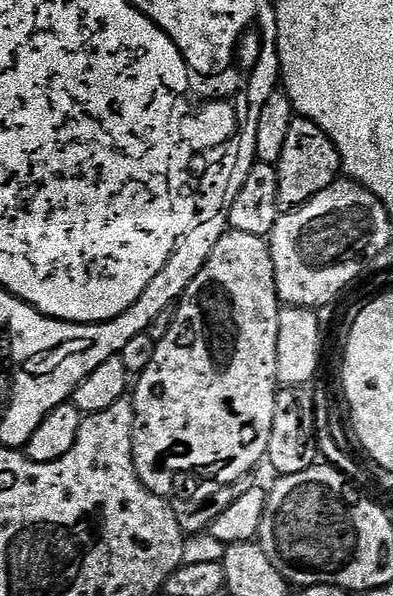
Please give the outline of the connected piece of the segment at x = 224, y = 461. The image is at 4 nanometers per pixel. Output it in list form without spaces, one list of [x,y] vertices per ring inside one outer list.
[[[227,229],[212,248],[204,268],[200,268],[200,276],[182,293],[172,328],[157,343],[152,364],[137,375],[132,386],[132,456],[140,480],[153,494],[169,499],[175,493],[174,478],[181,474],[203,474],[219,478],[222,484],[233,483],[249,475],[250,469],[266,458],[280,389],[276,368],[279,309],[269,241]]]

